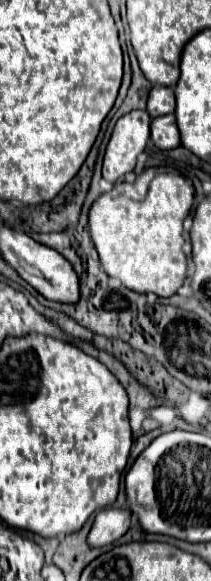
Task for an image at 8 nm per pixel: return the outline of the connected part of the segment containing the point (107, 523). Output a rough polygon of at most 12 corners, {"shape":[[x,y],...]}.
{"shape":[[130,508],[98,512],[88,534],[92,546],[108,546],[130,528]]}

